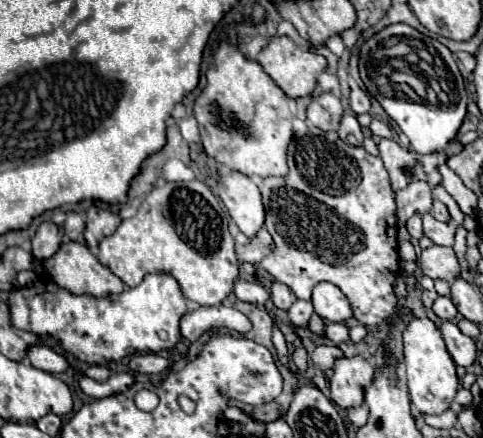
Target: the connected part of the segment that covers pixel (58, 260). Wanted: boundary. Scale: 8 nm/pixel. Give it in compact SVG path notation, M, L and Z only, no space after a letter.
M67 237L63 239L61 249L51 259L45 261L45 269L61 289L67 289L69 293L75 293L75 295L107 297L111 293L123 293L123 289L125 289L125 283L117 275L113 275L107 267L101 265L87 245L81 245Z

